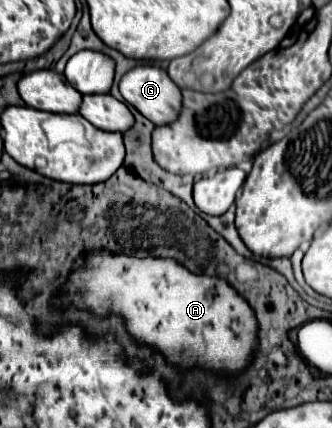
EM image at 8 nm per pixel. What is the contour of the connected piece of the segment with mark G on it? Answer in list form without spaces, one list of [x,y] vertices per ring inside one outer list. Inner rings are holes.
[[[140,65],[128,71],[120,81],[120,93],[126,99],[126,103],[134,105],[146,119],[150,119],[154,125],[168,125],[170,121],[176,121],[182,111],[182,91],[180,87],[168,77],[168,73],[154,65]]]

